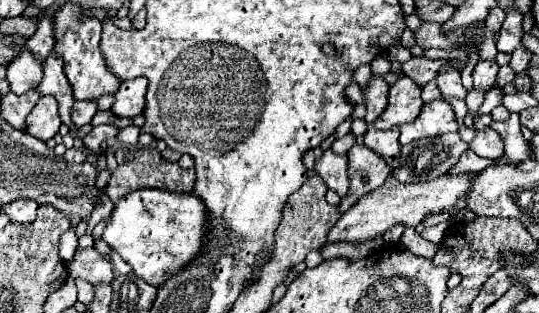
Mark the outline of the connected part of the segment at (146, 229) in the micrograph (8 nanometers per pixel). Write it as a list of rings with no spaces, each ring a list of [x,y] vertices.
[[[137,190],[123,196],[103,230],[103,240],[133,268],[133,272],[153,286],[161,286],[173,272],[185,268],[203,244],[205,206],[193,194],[165,190]]]

